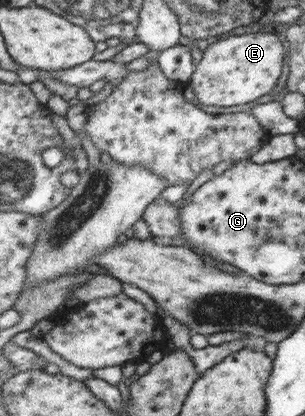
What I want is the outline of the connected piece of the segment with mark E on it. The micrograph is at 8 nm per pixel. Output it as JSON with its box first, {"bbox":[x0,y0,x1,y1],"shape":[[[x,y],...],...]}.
{"bbox":[187,31,285,106],"shape":[[[253,31],[243,35],[229,36],[215,43],[209,43],[203,53],[200,63],[196,66],[192,79],[187,83],[196,95],[195,101],[209,106],[241,106],[259,100],[275,90],[285,64],[285,46],[277,33],[263,33]]]}

